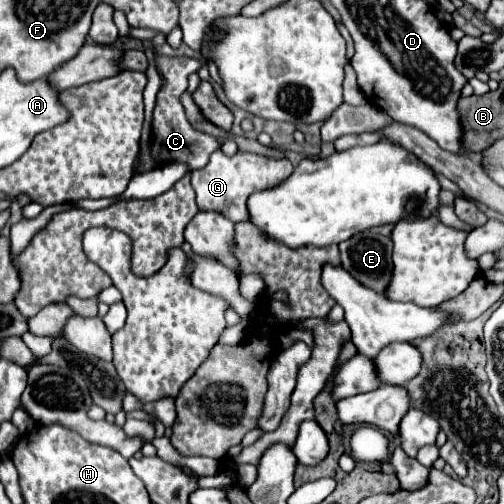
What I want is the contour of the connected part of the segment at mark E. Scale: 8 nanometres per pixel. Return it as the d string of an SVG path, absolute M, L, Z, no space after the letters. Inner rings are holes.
M362 232L338 244L342 268L352 276L380 294L392 274L392 240L388 236Z

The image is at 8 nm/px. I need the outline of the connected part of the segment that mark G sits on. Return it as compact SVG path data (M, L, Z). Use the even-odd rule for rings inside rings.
M218 149L211 154L210 162L204 168L190 172L190 180L196 190L196 204L200 212L220 212L236 224L236 222L250 220L248 208L246 208L246 200L250 194L276 188L292 174L292 170L294 168L288 158L272 160L264 155L242 151L228 157Z

